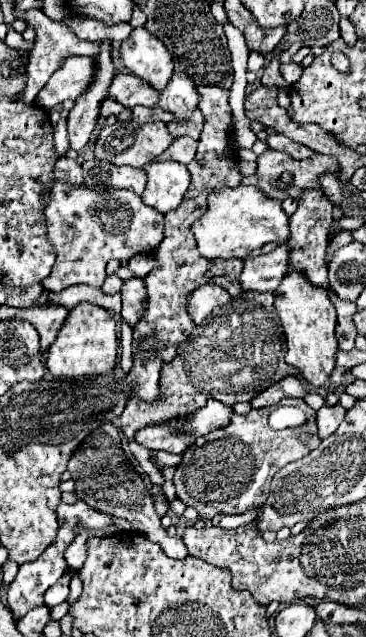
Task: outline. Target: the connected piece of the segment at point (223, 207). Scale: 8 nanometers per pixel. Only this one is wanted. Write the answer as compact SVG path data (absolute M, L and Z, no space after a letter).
M256 186L228 188L210 194L208 212L192 224L192 232L198 242L200 254L204 258L246 258L254 250L260 250L268 242L286 242L290 238L288 216L280 206L280 200L268 198Z

